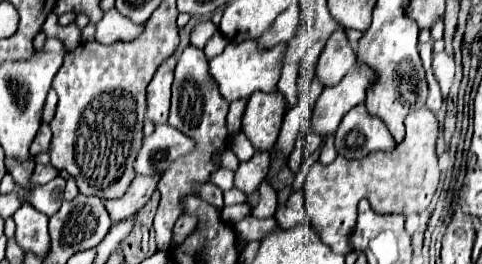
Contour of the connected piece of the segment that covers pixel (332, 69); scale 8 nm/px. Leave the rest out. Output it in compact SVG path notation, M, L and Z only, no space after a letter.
M337 29L327 39L327 45L319 57L317 79L327 87L339 83L355 67L355 49L347 41L345 29Z

